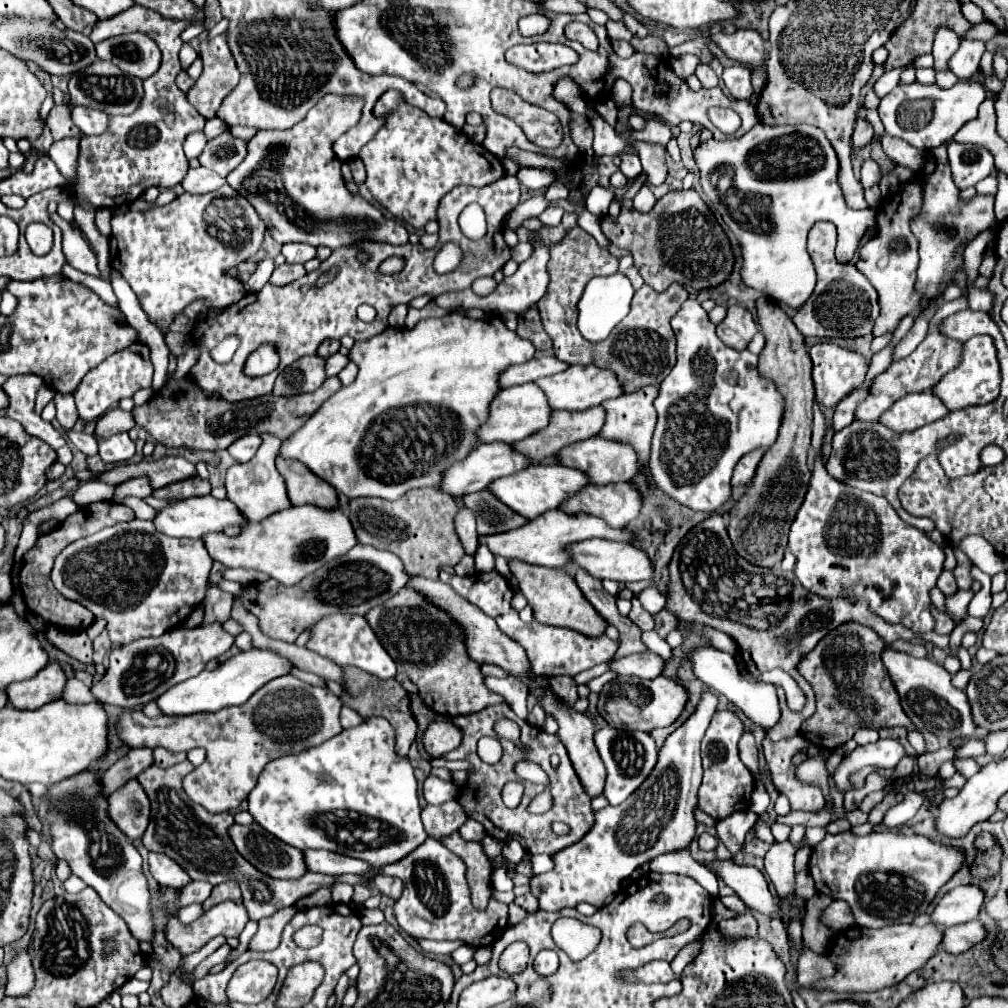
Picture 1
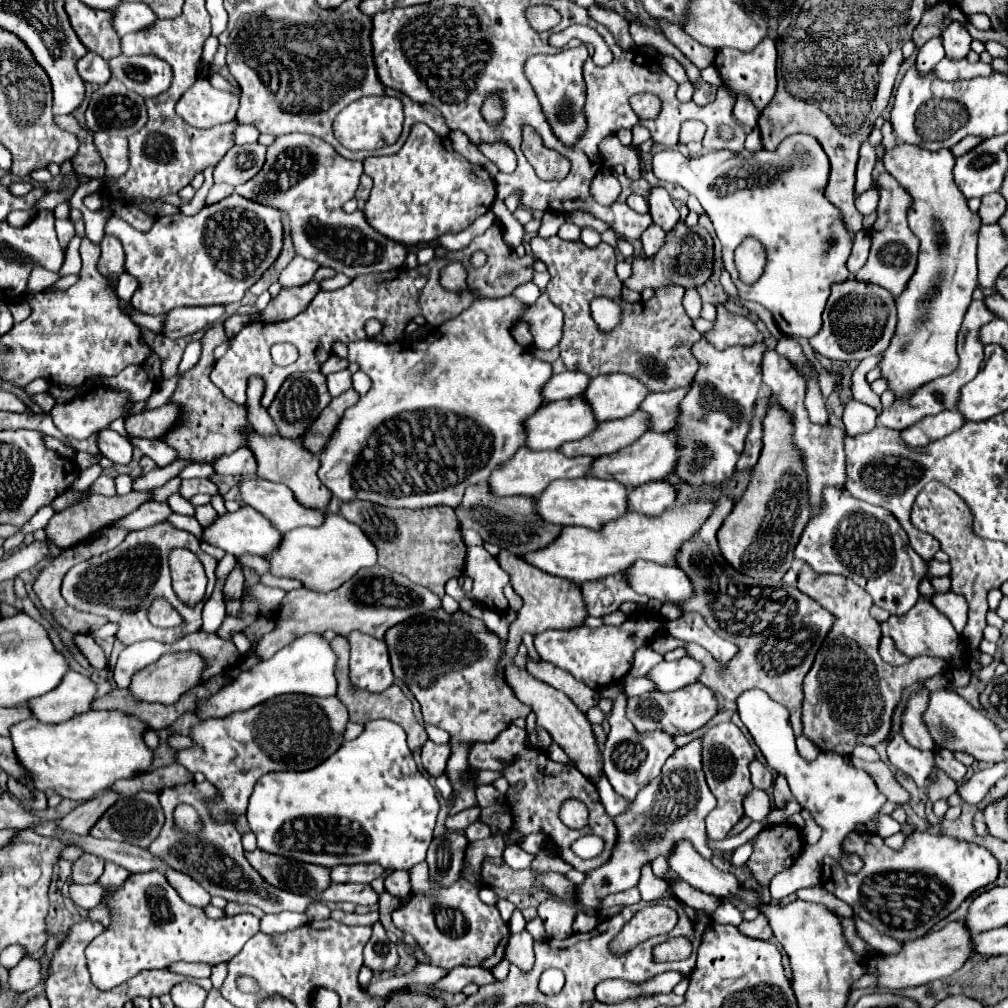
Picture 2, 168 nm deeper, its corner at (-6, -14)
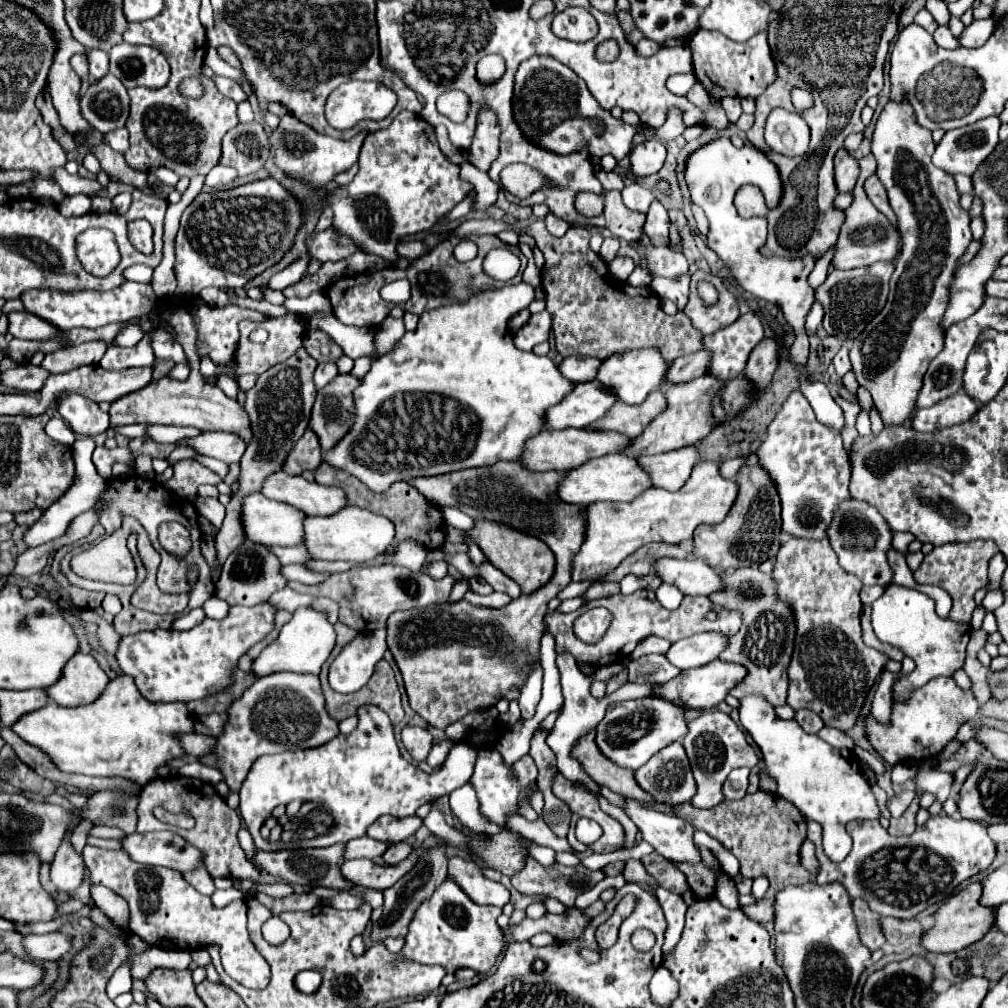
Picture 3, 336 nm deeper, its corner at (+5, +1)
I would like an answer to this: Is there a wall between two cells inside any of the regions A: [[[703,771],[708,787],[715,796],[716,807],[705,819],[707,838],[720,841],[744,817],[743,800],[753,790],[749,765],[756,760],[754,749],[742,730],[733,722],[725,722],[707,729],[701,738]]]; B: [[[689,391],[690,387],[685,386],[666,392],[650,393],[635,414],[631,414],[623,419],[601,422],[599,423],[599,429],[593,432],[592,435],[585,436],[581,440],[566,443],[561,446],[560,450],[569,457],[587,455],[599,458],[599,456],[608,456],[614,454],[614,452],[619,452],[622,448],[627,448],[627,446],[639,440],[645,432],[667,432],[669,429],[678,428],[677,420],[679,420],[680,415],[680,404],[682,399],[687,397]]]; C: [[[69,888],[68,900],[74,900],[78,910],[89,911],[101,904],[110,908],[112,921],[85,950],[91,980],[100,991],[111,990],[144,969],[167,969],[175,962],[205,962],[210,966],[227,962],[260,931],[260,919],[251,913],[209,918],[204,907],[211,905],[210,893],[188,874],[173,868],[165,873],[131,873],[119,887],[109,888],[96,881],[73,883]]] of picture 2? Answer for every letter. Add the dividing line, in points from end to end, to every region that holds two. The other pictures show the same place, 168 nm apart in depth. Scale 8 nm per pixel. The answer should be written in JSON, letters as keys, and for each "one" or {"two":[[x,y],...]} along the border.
{"A":"one","B":{"two":[[639,411],[645,411],[650,416],[651,430]]},"C":{"two":[[165,873],[167,881],[184,900],[191,905],[203,908]]}}

